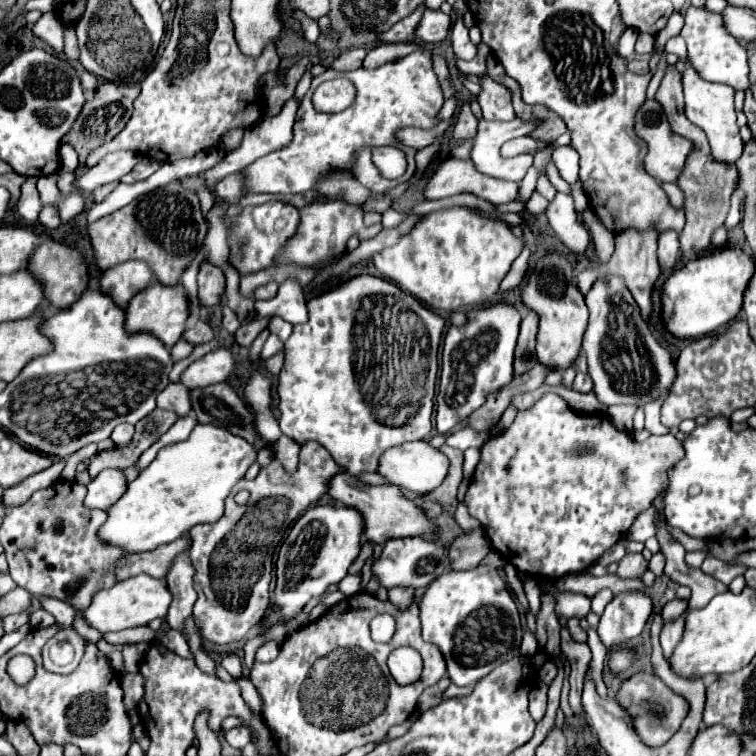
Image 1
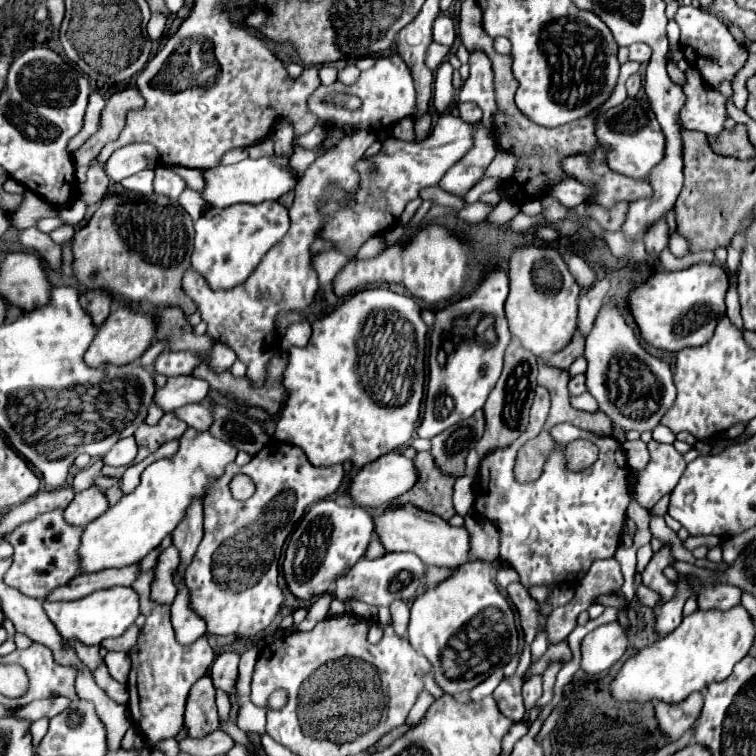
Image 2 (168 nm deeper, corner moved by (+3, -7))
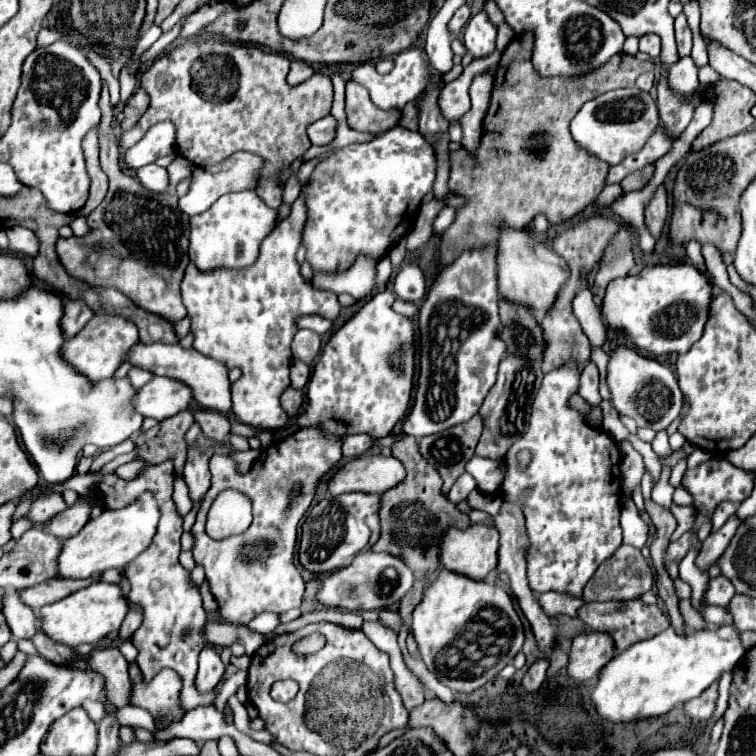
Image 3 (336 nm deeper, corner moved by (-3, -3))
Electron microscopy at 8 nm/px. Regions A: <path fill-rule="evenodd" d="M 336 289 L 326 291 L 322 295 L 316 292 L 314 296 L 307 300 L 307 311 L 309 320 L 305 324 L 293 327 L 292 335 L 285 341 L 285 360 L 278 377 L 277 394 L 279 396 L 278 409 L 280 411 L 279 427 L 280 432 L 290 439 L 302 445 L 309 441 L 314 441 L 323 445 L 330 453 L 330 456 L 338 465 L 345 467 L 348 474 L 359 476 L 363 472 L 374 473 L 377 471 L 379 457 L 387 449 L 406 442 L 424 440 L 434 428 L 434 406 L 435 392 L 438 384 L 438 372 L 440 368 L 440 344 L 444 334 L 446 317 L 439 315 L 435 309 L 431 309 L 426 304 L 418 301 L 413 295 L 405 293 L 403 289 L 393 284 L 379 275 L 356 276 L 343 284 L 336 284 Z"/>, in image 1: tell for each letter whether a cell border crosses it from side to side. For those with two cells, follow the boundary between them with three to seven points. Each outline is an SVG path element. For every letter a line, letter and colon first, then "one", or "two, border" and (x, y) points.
A: one

